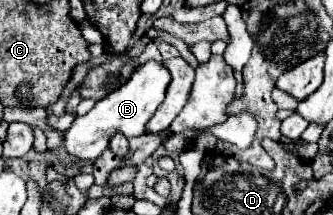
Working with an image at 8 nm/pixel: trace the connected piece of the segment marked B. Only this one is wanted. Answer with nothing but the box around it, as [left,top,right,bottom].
[63,62,169,160]

